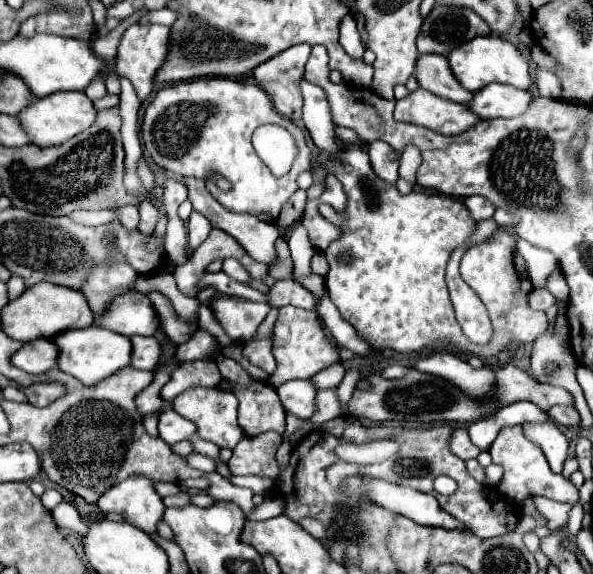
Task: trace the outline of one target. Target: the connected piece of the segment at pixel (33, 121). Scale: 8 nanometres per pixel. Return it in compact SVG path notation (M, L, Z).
M55 92L45 98L37 98L33 104L29 104L21 114L19 120L27 134L33 138L33 144L37 146L55 146L63 144L69 138L77 136L79 132L87 130L95 122L97 110L93 102L85 96L85 92Z

